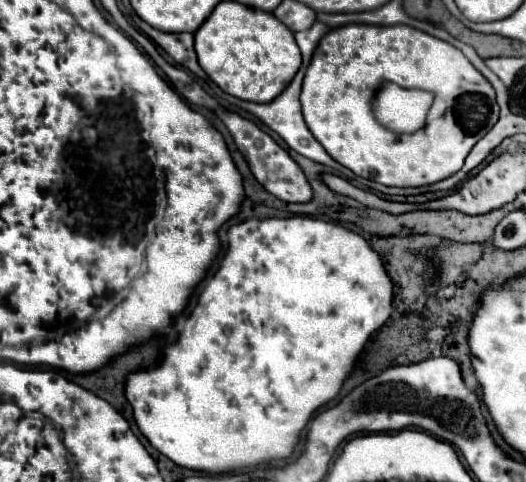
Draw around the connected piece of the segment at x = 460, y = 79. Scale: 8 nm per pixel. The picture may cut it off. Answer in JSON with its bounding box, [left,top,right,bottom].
[301,23,499,187]

